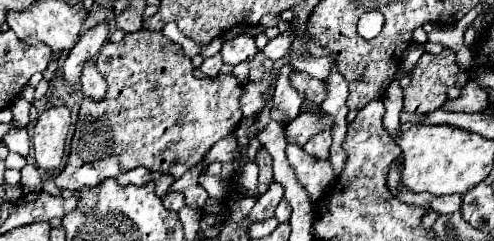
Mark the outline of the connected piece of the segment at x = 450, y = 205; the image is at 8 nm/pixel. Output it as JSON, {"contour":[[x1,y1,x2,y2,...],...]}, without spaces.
{"contour":[[454,194,454,196,438,196,438,198,432,198,430,202,430,208,438,214,452,214,452,212,458,212,462,208,462,196]]}

